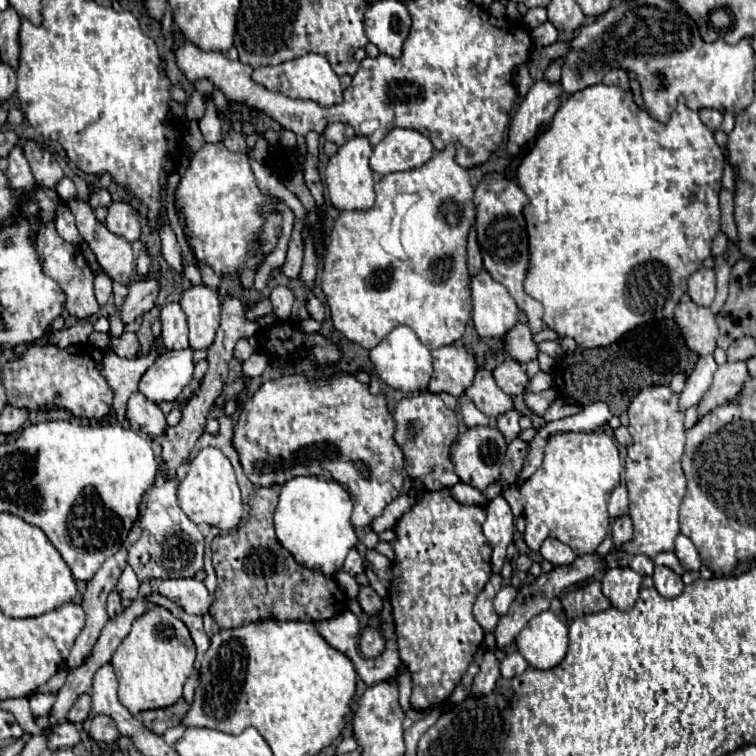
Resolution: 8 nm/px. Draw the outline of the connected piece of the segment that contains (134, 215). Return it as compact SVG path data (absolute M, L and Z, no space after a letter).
M116 200L108 208L106 226L110 232L124 236L128 242L140 238L140 214L124 200Z

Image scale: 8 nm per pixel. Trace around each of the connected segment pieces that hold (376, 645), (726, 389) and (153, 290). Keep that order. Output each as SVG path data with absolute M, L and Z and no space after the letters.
M366 626L362 636L360 636L360 652L364 654L364 658L376 658L382 654L384 650L384 636L380 630Z
M726 362L714 374L712 388L702 396L698 404L698 414L704 416L712 408L734 402L736 396L742 392L744 384L750 380L746 362Z
M154 276L138 278L128 286L128 296L122 306L124 324L132 322L134 318L138 318L154 308L156 298L158 298L158 288L160 288L160 282Z

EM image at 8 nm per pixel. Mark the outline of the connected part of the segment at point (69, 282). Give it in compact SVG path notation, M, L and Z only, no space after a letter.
M52 222L40 226L38 236L36 236L36 248L38 248L40 260L42 260L42 266L44 266L44 274L48 274L52 280L56 280L60 284L60 288L64 290L66 310L70 312L70 316L76 316L76 318L82 320L82 318L88 318L88 316L96 314L100 310L100 306L96 302L94 288L92 288L94 274L92 274L88 262L84 260L80 248L68 244L66 240L62 240Z

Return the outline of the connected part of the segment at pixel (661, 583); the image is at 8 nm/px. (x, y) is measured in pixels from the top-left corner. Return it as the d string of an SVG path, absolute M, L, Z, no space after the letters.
M656 566L652 580L654 580L654 588L666 598L676 598L684 590L682 578L674 570L670 570L668 566Z

